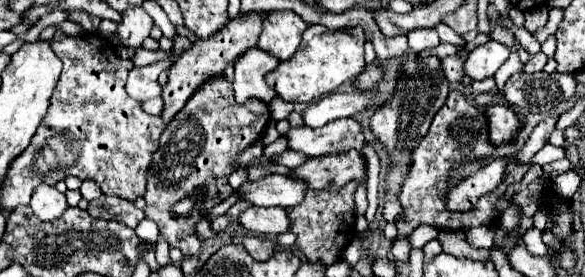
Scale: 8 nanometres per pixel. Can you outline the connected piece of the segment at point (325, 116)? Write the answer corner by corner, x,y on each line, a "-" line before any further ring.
329,93
327,97
311,103
303,113
303,123
311,129
323,127
329,121
351,117
357,111
371,107
371,93
357,93
357,95
343,95
343,93

